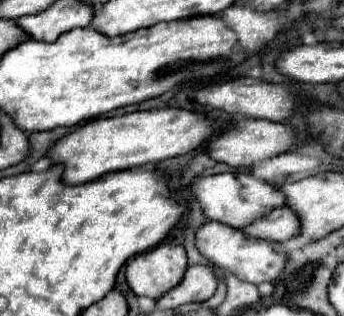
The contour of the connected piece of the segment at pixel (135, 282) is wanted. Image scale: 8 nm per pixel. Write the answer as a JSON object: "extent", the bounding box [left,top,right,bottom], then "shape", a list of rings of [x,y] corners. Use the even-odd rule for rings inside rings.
{"extent":[126,244,186,298],"shape":[[[158,244],[126,264],[126,282],[136,296],[160,298],[184,276],[186,250],[178,244]]]}

